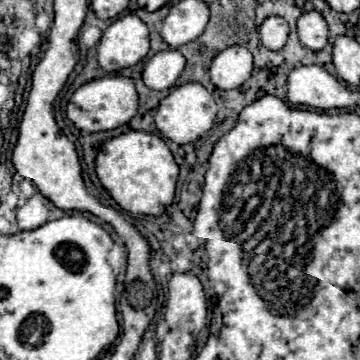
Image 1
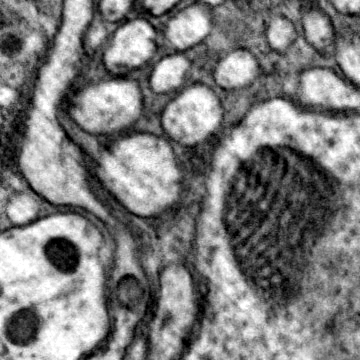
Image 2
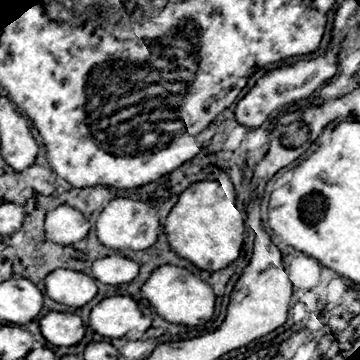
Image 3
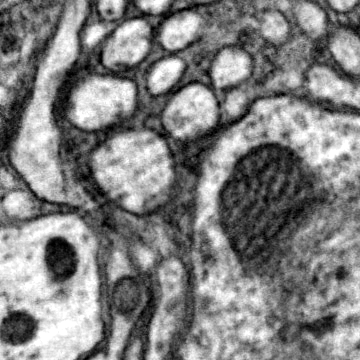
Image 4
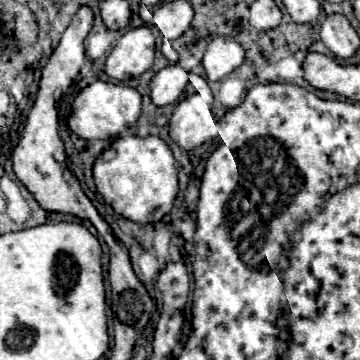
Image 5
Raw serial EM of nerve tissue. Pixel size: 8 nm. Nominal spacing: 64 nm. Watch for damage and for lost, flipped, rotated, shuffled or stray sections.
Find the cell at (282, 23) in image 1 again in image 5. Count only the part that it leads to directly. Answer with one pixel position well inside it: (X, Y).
(264, 14)

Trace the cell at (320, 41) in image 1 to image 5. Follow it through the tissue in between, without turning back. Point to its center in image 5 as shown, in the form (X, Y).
(303, 7)

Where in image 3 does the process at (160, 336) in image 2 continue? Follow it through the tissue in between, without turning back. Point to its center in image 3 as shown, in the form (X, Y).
(276, 89)

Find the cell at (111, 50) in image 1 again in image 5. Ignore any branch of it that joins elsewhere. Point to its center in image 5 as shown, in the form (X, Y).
(135, 55)

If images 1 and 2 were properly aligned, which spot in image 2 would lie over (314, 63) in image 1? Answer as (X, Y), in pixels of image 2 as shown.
(322, 67)

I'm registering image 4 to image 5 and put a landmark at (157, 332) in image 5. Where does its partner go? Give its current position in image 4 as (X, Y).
(151, 322)

